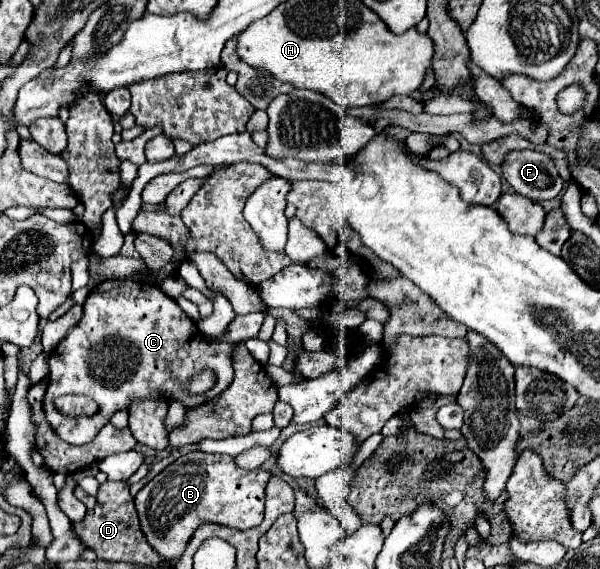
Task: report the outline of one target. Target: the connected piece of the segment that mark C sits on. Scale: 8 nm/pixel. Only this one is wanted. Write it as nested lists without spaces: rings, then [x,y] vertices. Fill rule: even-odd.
[[[104,280],[96,288],[92,288],[88,300],[84,302],[84,314],[80,322],[66,332],[66,336],[60,340],[60,344],[54,348],[54,352],[48,358],[50,372],[48,372],[48,390],[44,394],[44,414],[48,424],[56,428],[56,434],[68,442],[68,444],[88,444],[88,440],[94,440],[96,432],[110,420],[110,416],[116,410],[128,410],[134,400],[144,400],[144,398],[164,398],[166,402],[180,402],[184,404],[186,410],[196,408],[200,404],[206,404],[208,400],[220,396],[224,392],[232,378],[234,378],[234,368],[232,368],[232,352],[234,346],[240,346],[242,342],[212,342],[202,332],[196,328],[196,324],[180,310],[180,306],[166,296],[160,288],[146,286],[136,280]],[[196,368],[218,368],[218,382],[208,394],[190,396],[186,392],[186,386],[190,376],[196,372]],[[64,394],[84,394],[94,398],[100,404],[100,412],[94,414],[92,418],[64,418],[60,416],[52,400]]]

